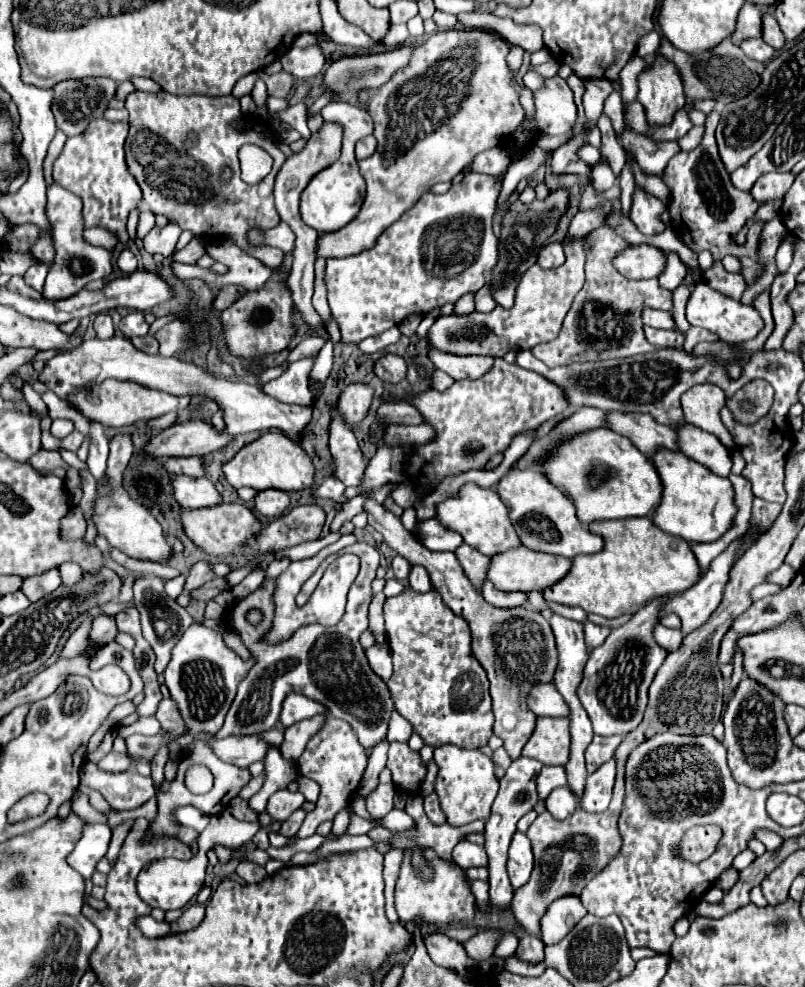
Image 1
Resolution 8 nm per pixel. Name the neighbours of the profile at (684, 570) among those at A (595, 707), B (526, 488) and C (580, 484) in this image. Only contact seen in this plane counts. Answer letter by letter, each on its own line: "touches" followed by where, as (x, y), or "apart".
A: touches (649, 602)
B: touches (596, 552)
C: touches (617, 518)

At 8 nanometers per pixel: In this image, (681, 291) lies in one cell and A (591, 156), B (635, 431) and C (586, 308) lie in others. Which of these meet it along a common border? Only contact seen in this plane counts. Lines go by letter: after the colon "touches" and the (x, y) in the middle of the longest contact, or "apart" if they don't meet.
A: apart
B: apart
C: touches (672, 301)

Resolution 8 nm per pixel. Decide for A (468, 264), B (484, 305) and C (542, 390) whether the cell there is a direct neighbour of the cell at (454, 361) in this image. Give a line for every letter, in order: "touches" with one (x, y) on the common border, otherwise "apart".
A: apart
B: apart
C: touches (480, 376)

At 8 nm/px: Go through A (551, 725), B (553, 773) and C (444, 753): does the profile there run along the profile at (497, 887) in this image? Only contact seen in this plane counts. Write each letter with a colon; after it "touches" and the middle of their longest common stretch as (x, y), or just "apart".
A: touches (533, 758)
B: touches (536, 785)
C: touches (493, 801)

